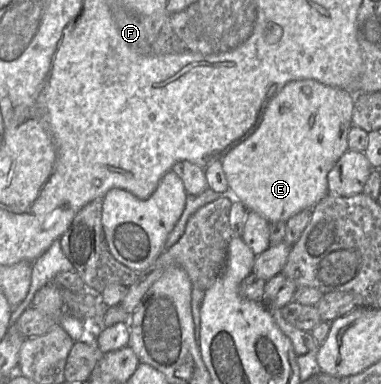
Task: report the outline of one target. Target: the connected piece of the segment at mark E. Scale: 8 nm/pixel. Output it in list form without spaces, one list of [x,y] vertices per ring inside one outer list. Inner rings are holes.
[[[304,79],[291,81],[287,83],[281,91],[275,95],[265,108],[262,121],[259,128],[244,142],[237,145],[230,152],[228,152],[221,160],[222,169],[226,176],[228,183],[228,194],[230,194],[235,200],[241,202],[248,211],[254,211],[264,217],[269,223],[284,221],[287,222],[289,218],[295,214],[312,208],[318,204],[328,192],[327,175],[329,171],[334,167],[339,158],[347,151],[348,148],[348,133],[352,127],[352,112],[354,108],[353,93],[348,90],[331,87],[324,85],[318,81],[312,79]]]

